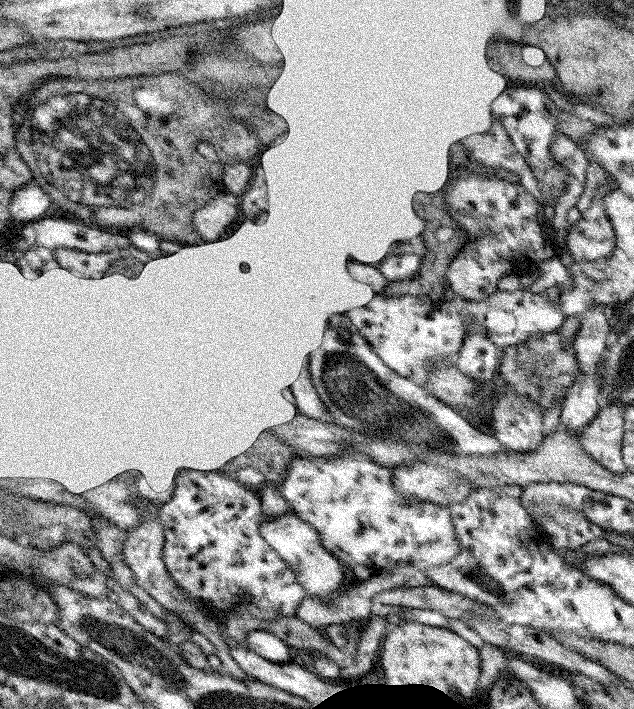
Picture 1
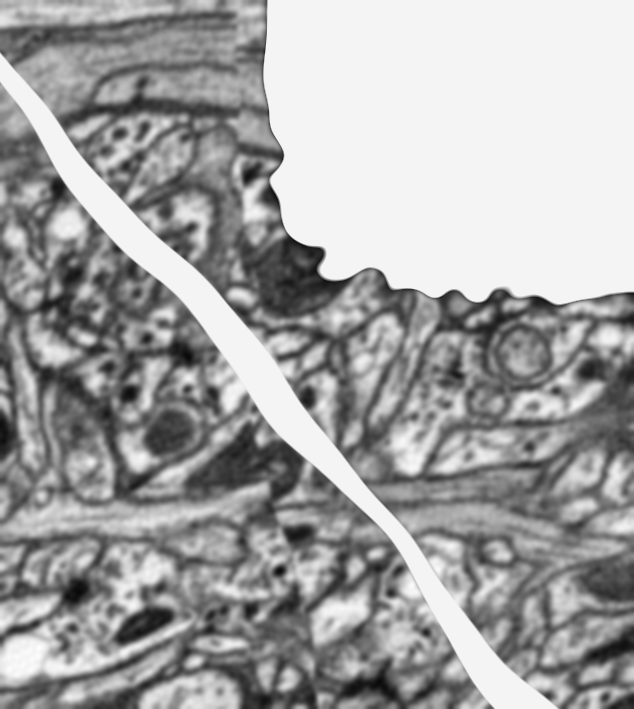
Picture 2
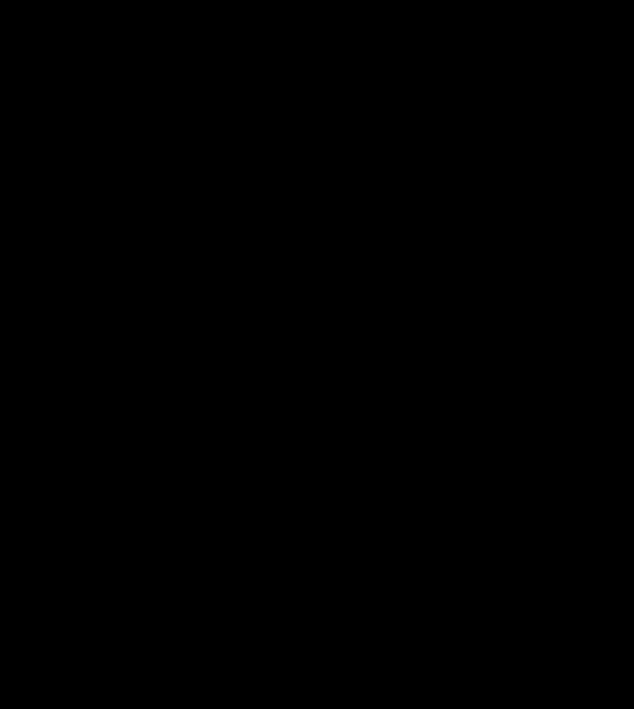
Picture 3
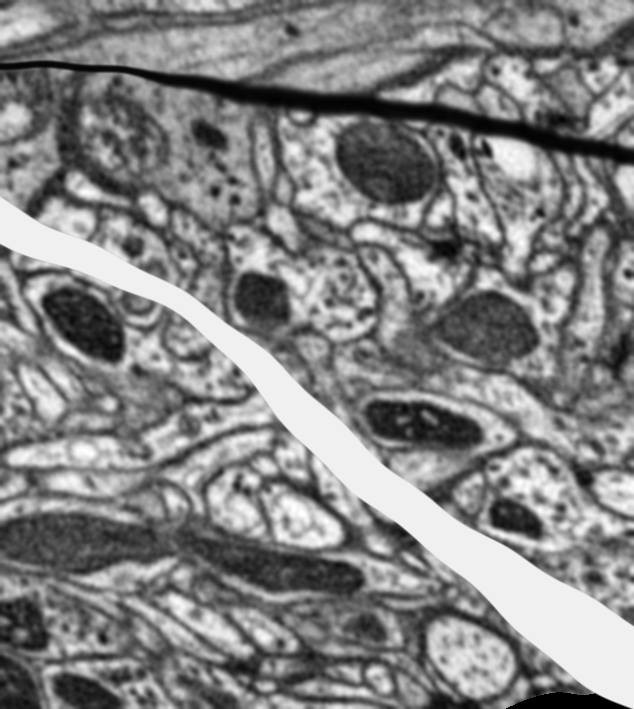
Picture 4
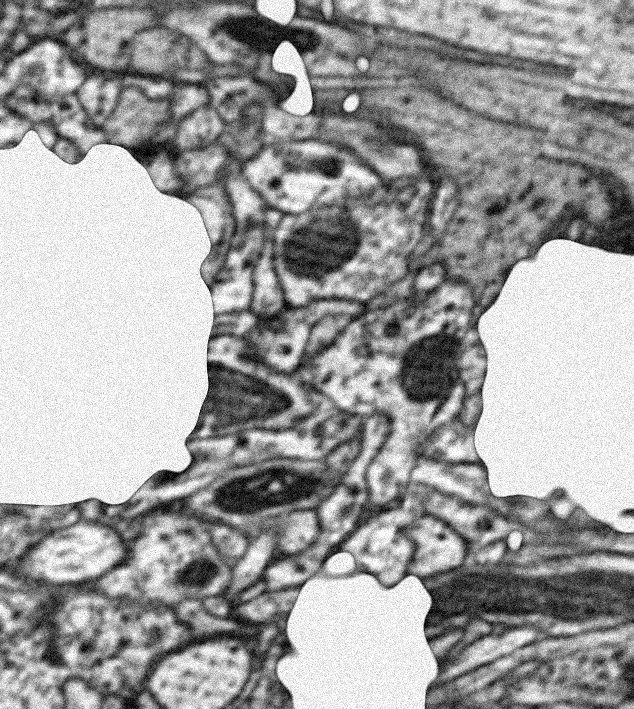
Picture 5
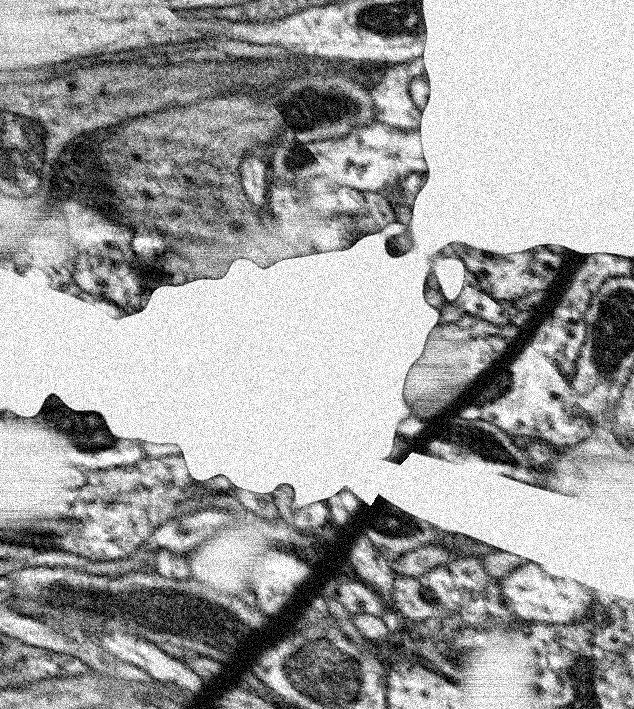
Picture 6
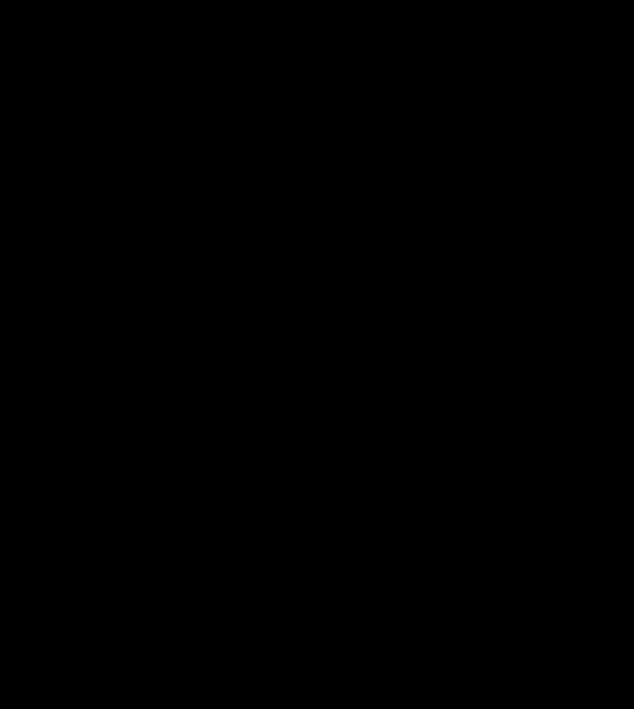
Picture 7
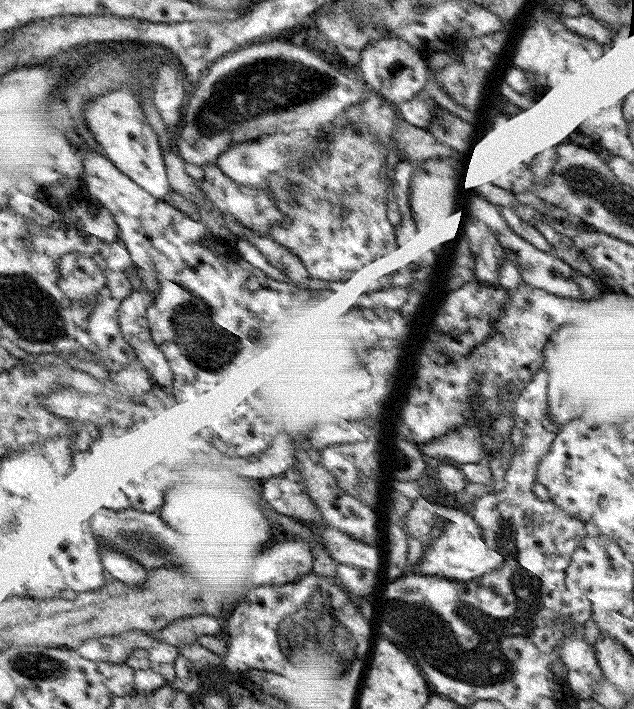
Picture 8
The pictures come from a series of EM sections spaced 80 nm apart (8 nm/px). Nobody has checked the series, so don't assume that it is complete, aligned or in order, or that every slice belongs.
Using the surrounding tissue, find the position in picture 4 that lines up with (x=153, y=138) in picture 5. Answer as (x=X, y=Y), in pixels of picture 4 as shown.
(x=543, y=112)

